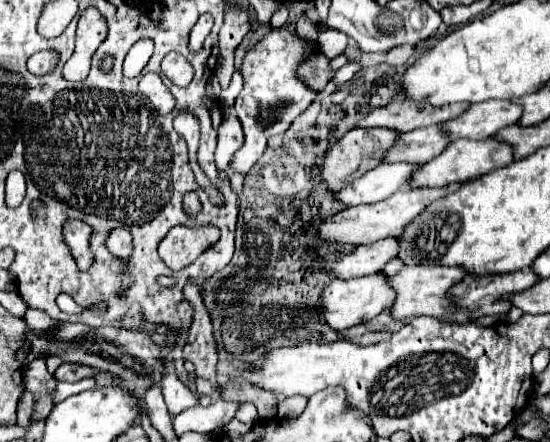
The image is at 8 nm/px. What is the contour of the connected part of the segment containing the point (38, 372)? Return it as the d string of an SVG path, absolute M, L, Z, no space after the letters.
M42 358L32 360L24 366L24 382L26 382L26 390L34 396L34 408L32 408L32 416L30 420L44 420L52 406L52 392L56 390L56 378L52 378L46 370L46 362Z

